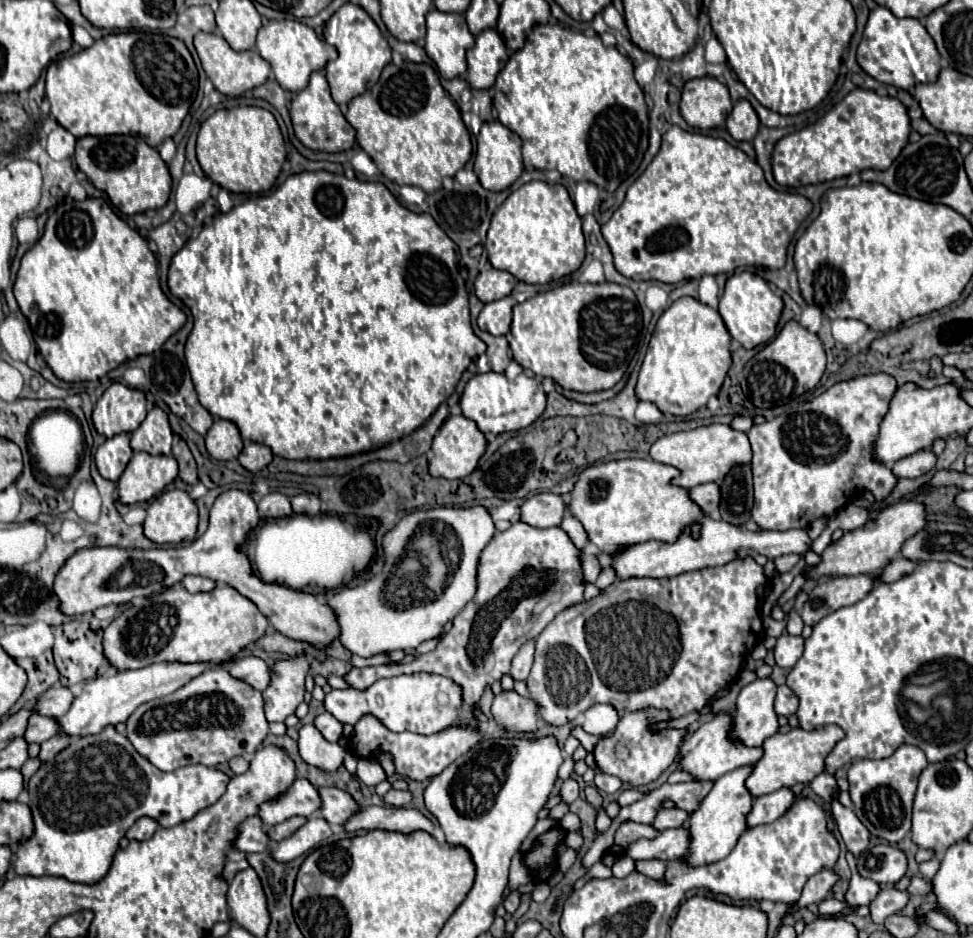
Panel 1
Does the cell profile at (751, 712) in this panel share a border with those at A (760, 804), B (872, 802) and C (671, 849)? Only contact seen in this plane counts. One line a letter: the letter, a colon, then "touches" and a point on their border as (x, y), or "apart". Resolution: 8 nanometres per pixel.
A: apart
B: apart
C: apart

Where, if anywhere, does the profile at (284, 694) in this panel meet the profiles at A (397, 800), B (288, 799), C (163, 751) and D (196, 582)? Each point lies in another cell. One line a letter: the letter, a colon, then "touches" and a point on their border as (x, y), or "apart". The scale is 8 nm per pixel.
A: apart
B: apart
C: touches (263, 707)
D: apart

